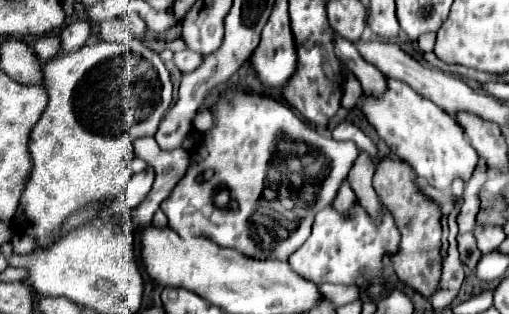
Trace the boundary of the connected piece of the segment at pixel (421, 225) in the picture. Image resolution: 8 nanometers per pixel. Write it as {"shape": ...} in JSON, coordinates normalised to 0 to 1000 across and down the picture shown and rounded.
{"shape":[[[750,503],[747,529],[739,535],[735,554],[735,605],[747,624],[750,650],[774,675],[774,694],[782,701],[782,732],[790,739],[790,777],[782,796],[782,815],[774,815],[774,866],[778,879],[813,917],[821,936],[833,949],[845,949],[864,904],[864,873],[868,873],[868,675],[864,656],[845,643],[817,592],[813,580],[813,548],[802,522],[770,503]]]}

